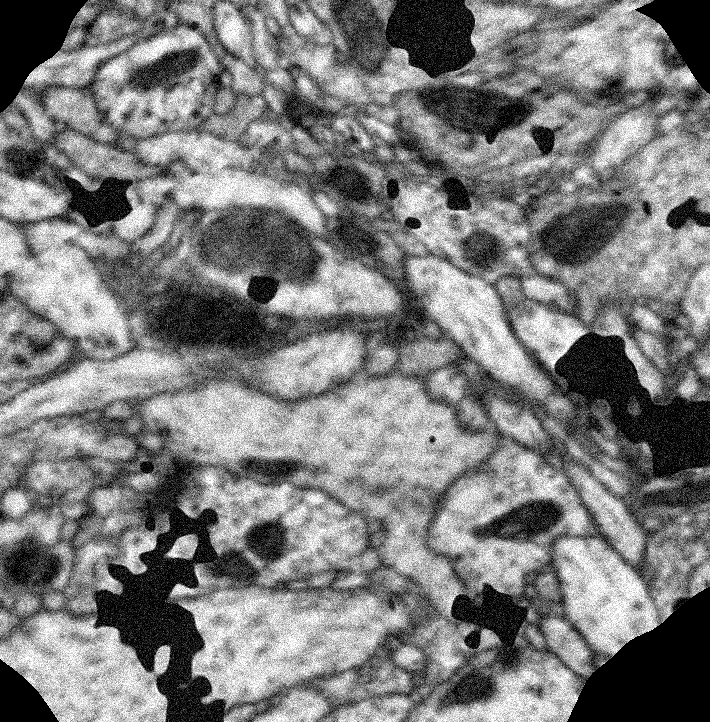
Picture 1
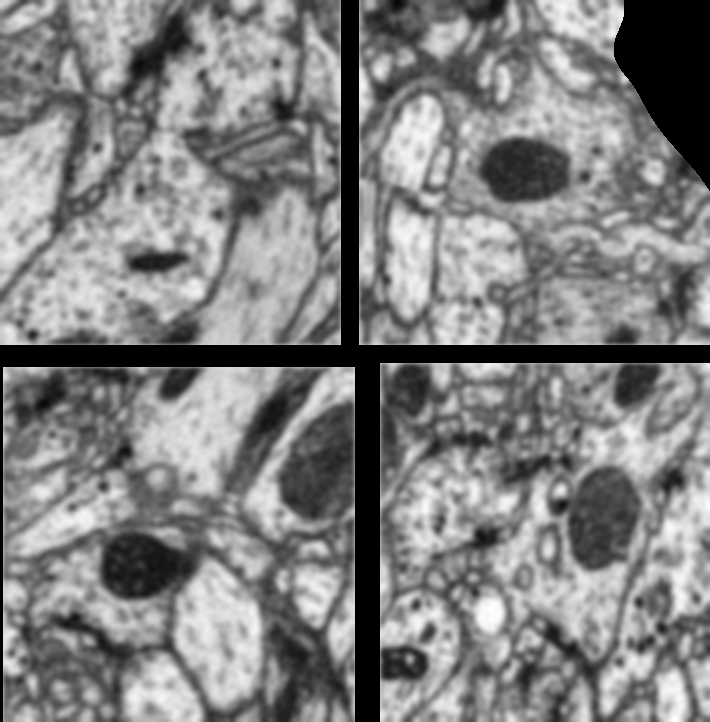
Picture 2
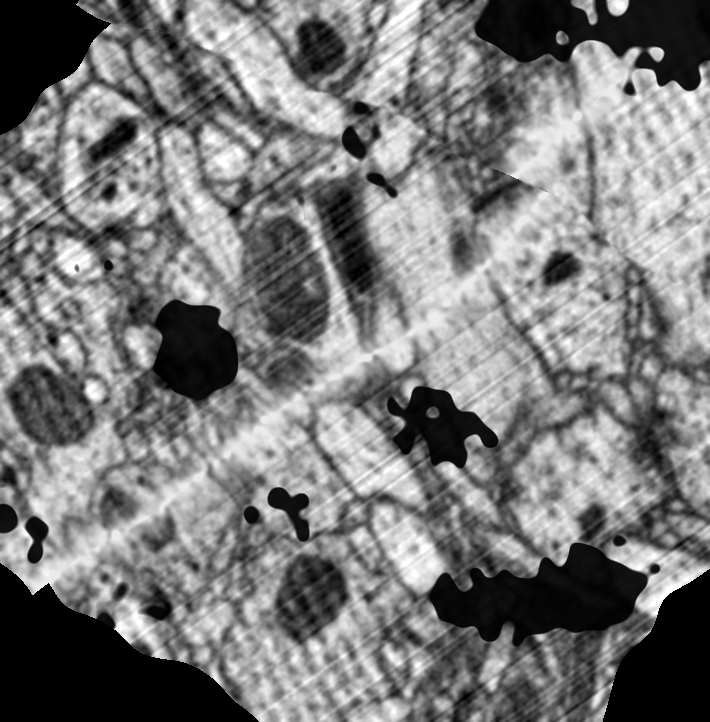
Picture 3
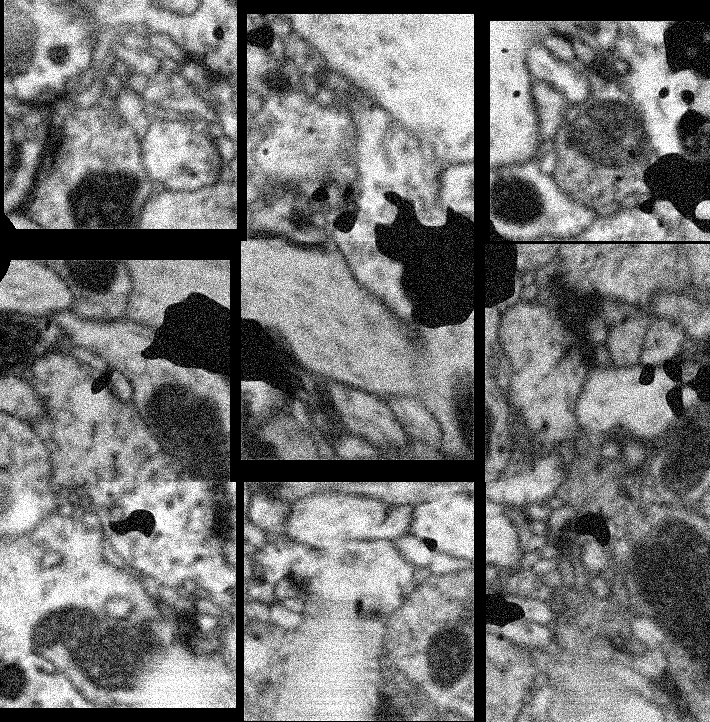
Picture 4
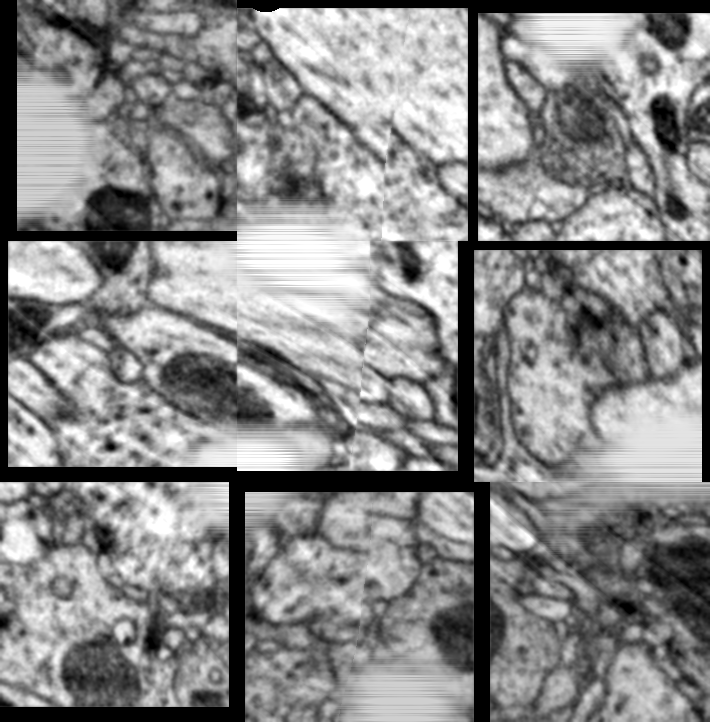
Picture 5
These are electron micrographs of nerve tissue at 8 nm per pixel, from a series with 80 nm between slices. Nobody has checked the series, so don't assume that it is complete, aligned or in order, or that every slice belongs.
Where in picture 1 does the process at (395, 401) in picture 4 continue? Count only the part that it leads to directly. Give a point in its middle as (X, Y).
(452, 384)

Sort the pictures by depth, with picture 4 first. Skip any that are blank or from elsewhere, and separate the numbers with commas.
4, 5, 2, 3, 1

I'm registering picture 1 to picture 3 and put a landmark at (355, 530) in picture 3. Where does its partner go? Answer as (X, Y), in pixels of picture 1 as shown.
(519, 277)

